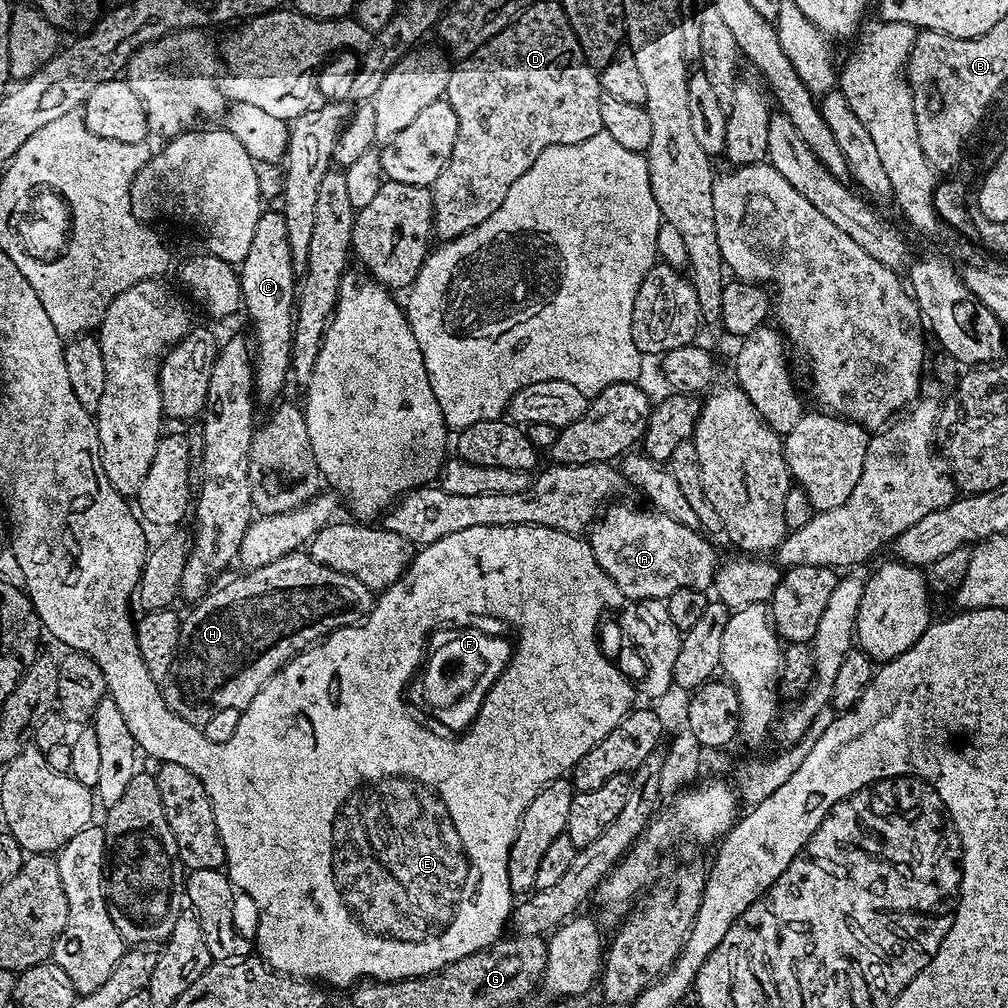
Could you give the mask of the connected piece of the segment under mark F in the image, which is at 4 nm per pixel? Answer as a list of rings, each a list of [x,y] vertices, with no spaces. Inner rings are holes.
[[[464,616],[464,620],[436,620],[424,636],[420,636],[420,648],[416,648],[416,664],[412,664],[412,672],[404,676],[404,684],[400,684],[401,708],[404,708],[404,716],[420,728],[420,732],[430,730],[438,733],[447,740],[453,739],[454,734],[459,733],[460,715],[463,712],[474,714],[484,712],[484,704],[488,704],[488,696],[496,692],[496,684],[508,676],[504,669],[505,663],[516,664],[516,659],[511,655],[514,650],[520,649],[520,628],[512,624],[512,620],[504,620],[504,616]]]

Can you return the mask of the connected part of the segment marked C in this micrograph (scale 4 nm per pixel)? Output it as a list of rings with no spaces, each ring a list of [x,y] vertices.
[[[261,211],[258,227],[254,229],[254,238],[250,241],[250,250],[239,264],[238,273],[242,308],[244,312],[248,311],[248,316],[252,319],[250,336],[254,341],[254,396],[261,405],[271,405],[281,399],[288,377],[298,283],[298,273],[290,258],[290,237],[286,235],[283,211]]]

